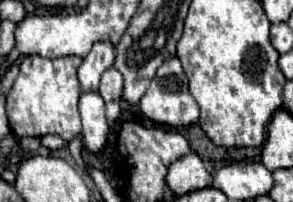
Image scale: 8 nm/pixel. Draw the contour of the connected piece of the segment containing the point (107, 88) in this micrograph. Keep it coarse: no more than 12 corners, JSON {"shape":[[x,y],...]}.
{"shape":[[115,68],[101,76],[99,94],[105,102],[119,102],[123,76]]}

